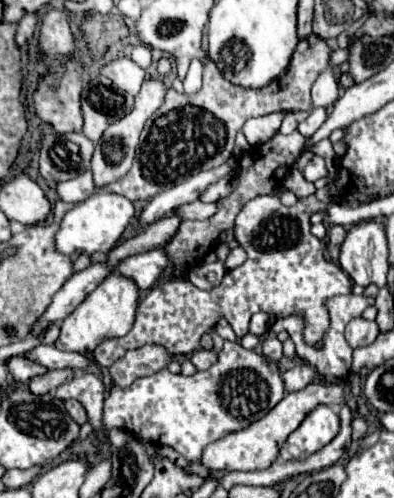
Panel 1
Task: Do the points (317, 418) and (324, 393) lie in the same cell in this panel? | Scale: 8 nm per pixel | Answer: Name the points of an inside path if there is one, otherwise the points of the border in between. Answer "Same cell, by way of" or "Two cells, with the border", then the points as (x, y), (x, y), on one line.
Two cells, with the border (278, 459), (279, 450), (289, 437), (289, 434), (301, 425), (305, 416), (313, 408), (321, 404), (335, 407)

